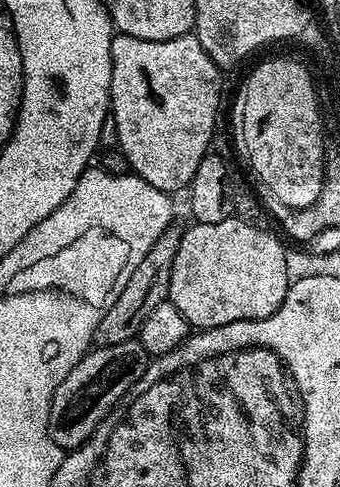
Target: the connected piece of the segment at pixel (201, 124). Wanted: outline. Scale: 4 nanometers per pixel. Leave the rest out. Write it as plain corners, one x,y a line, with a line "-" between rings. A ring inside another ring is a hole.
117,33
112,40
112,83
110,115
118,130
118,150
124,153
131,173
165,192
183,191
191,183
198,164
209,153
212,133
216,130
216,113
220,110
221,67
202,48
195,33
174,40
138,40

